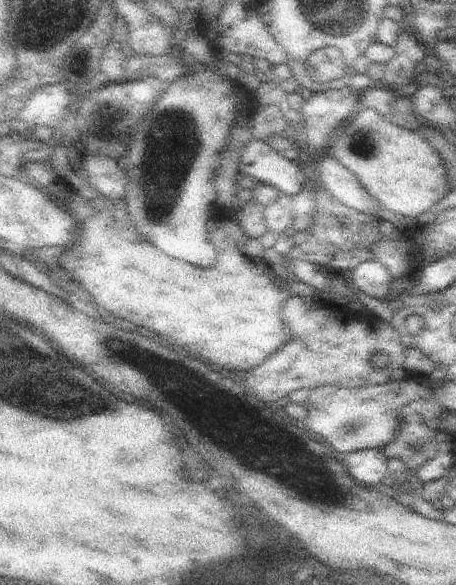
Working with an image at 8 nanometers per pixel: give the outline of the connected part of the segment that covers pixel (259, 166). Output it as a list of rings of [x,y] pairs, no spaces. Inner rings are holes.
[[[253,136],[240,159],[240,173],[256,178],[261,184],[271,184],[292,197],[314,185],[302,173],[298,162],[285,159],[264,140]]]

